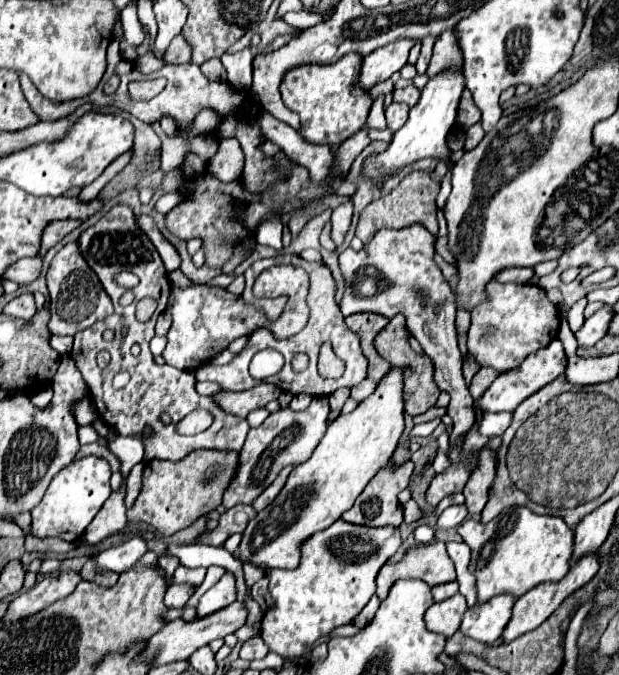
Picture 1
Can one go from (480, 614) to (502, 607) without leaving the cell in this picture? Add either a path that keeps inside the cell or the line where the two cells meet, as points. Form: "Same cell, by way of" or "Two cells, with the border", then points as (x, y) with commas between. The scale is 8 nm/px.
Same cell, by way of (491, 613)

